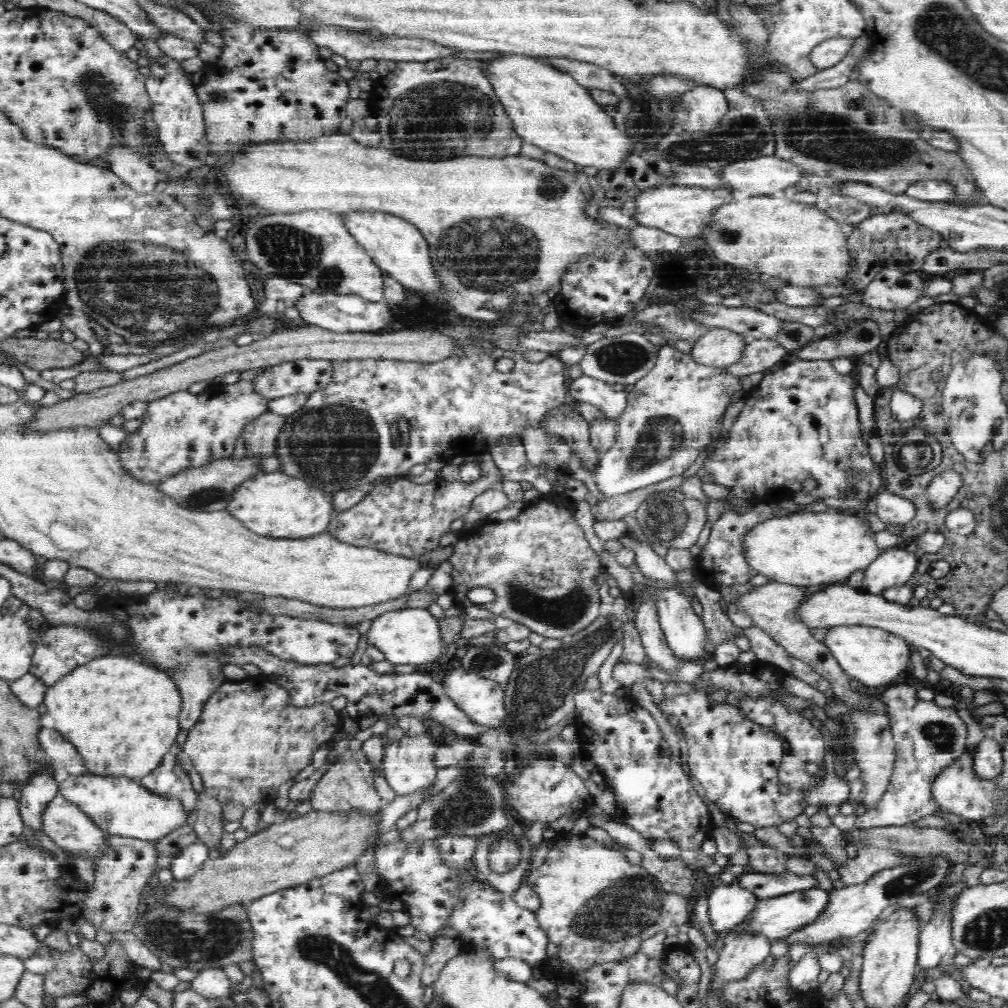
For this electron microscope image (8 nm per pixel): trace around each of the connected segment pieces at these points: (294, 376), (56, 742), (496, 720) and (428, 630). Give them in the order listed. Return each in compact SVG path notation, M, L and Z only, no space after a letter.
M298 358L266 366L251 381L254 393L268 402L298 393L325 389L336 376L334 361L324 358Z
M54 727L42 729L39 741L50 756L55 769L62 767L73 776L92 775L88 769L88 762L78 752L76 746L68 742L68 739Z
M454 670L445 678L443 684L448 689L450 697L476 722L501 727L508 718L505 685L498 683L498 680L482 678L476 672Z
M403 608L388 611L377 616L366 625L369 647L382 650L386 655L385 660L390 661L393 665L412 664L418 666L423 663L433 662L446 652L448 643L444 641L445 637L442 635L439 620L427 608Z

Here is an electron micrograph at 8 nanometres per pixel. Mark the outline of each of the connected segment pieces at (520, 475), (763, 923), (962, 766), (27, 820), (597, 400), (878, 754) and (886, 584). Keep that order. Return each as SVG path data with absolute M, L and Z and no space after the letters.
M514 438L502 440L490 450L488 457L492 458L496 466L502 470L502 481L526 480L538 492L543 494L551 492L552 484L542 470L529 463L525 447L520 440Z
M814 886L771 899L759 899L758 906L752 913L754 914L754 922L752 922L751 930L755 928L755 934L763 932L770 937L770 940L789 937L797 930L818 922L819 918L822 918L822 914L826 914L825 910L829 908L830 897L830 891Z
M964 753L958 760L958 764L952 769L946 770L941 777L936 778L934 782L933 793L938 799L940 806L962 816L964 819L979 822L981 818L992 814L996 808L996 785L994 781L986 781L977 778L972 771L973 757Z
M41 776L34 778L29 785L22 786L19 796L19 806L23 823L33 830L42 834L44 826L44 815L48 803L58 795L59 785L55 778Z
M582 375L569 380L569 395L571 400L583 400L595 404L602 411L603 418L619 423L624 409L627 407L627 390L615 390L614 385L608 385L588 375Z
M851 714L851 722L855 728L857 745L858 768L862 770L860 785L865 786L865 793L856 796L856 801L862 801L867 808L876 804L878 798L884 794L895 764L895 740L891 729L891 720L884 714Z
M901 545L886 549L865 570L864 591L880 594L886 588L906 585L906 582L915 576L921 556L922 552L918 555Z

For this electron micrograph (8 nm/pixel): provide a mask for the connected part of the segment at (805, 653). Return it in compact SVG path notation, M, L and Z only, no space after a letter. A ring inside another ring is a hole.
M772 580L765 585L757 586L733 603L751 616L753 624L768 632L772 639L776 640L776 643L780 644L792 657L808 663L818 673L830 679L834 683L834 700L841 701L849 707L854 707L866 703L868 699L864 699L863 696L851 690L845 671L840 667L830 649L813 638L810 624L804 618L801 618L801 606L805 605L810 597L813 597L814 592L823 588L824 586L798 586L794 583Z

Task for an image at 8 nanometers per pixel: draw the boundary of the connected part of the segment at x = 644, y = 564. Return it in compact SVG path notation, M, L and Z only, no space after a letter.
M632 535L620 538L626 548L635 552L635 562L642 567L643 574L649 574L656 580L664 580L676 587L676 571L672 570L664 558L657 555L650 545L636 540Z

